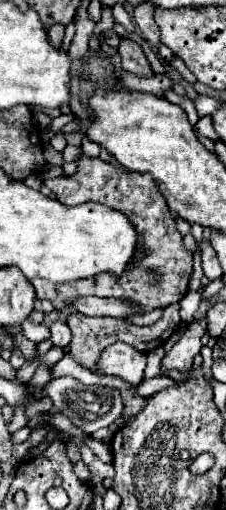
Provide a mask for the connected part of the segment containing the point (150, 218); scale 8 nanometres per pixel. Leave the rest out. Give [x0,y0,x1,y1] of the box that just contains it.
[31,155,193,315]

